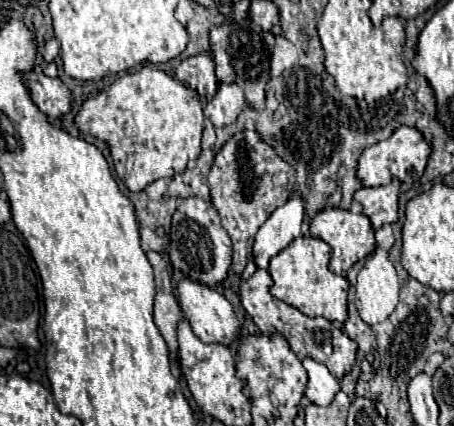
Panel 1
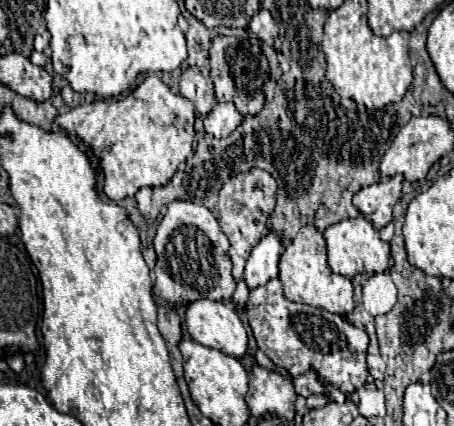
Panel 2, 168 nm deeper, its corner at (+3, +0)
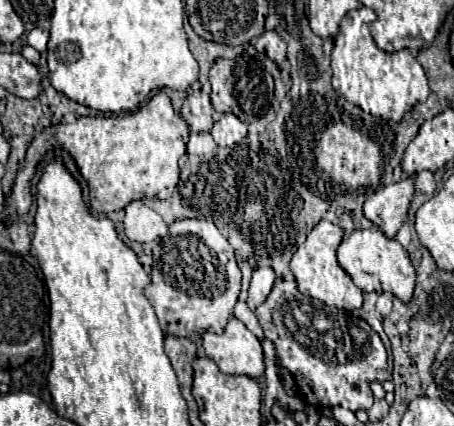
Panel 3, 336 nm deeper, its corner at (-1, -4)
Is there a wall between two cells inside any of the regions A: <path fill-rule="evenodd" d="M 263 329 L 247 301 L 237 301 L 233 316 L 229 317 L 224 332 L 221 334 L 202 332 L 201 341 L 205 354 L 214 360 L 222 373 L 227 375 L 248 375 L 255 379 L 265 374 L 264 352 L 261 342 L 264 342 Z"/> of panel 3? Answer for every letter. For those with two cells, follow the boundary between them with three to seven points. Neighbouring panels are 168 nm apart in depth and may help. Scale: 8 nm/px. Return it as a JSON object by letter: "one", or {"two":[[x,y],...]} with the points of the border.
{"A":{"two":[[232,316],[235,316],[260,342]]}}

